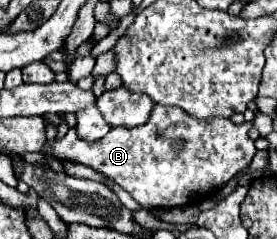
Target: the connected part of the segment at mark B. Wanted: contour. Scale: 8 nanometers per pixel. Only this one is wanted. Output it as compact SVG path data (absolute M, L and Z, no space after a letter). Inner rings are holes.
M157 103L145 125L133 129L115 127L93 143L79 139L76 127L71 127L63 139L45 145L41 153L49 151L61 161L77 161L111 177L141 205L141 209L167 209L193 205L223 189L241 173L257 153L253 139L249 137L252 126L253 121L235 125L225 117L195 119L179 107Z

